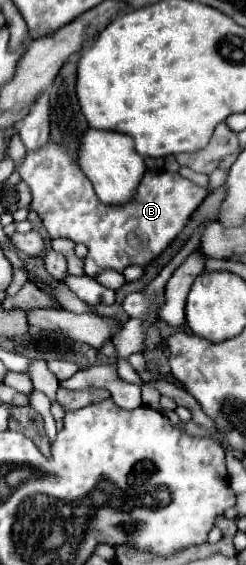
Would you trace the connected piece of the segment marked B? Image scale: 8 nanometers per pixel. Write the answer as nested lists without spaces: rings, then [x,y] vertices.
[[[47,140],[43,148],[27,152],[23,162],[17,164],[17,172],[33,192],[31,208],[37,212],[49,238],[69,238],[73,242],[87,244],[89,252],[83,258],[87,276],[95,276],[103,268],[121,272],[129,264],[155,260],[185,228],[193,212],[207,196],[205,188],[193,184],[181,174],[147,170],[133,200],[117,206],[103,204],[71,154],[51,140]]]

